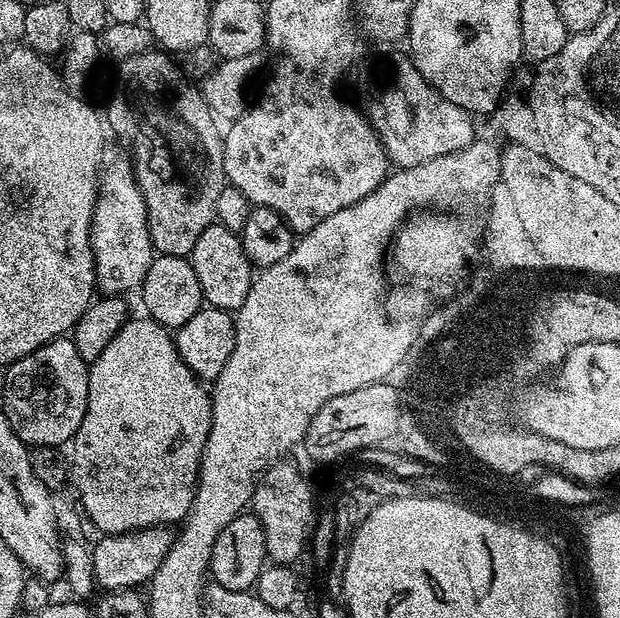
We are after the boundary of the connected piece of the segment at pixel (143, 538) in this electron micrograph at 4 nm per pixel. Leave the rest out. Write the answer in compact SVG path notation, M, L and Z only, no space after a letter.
M150 526L149 528L141 528L140 530L130 530L124 534L105 534L98 540L99 543L92 545L90 551L92 554L93 572L95 573L95 585L104 591L113 590L129 590L139 588L150 583L153 575L157 572L157 568L161 568L161 560L165 560L165 556L169 552L169 548L175 543L176 531L171 526Z

